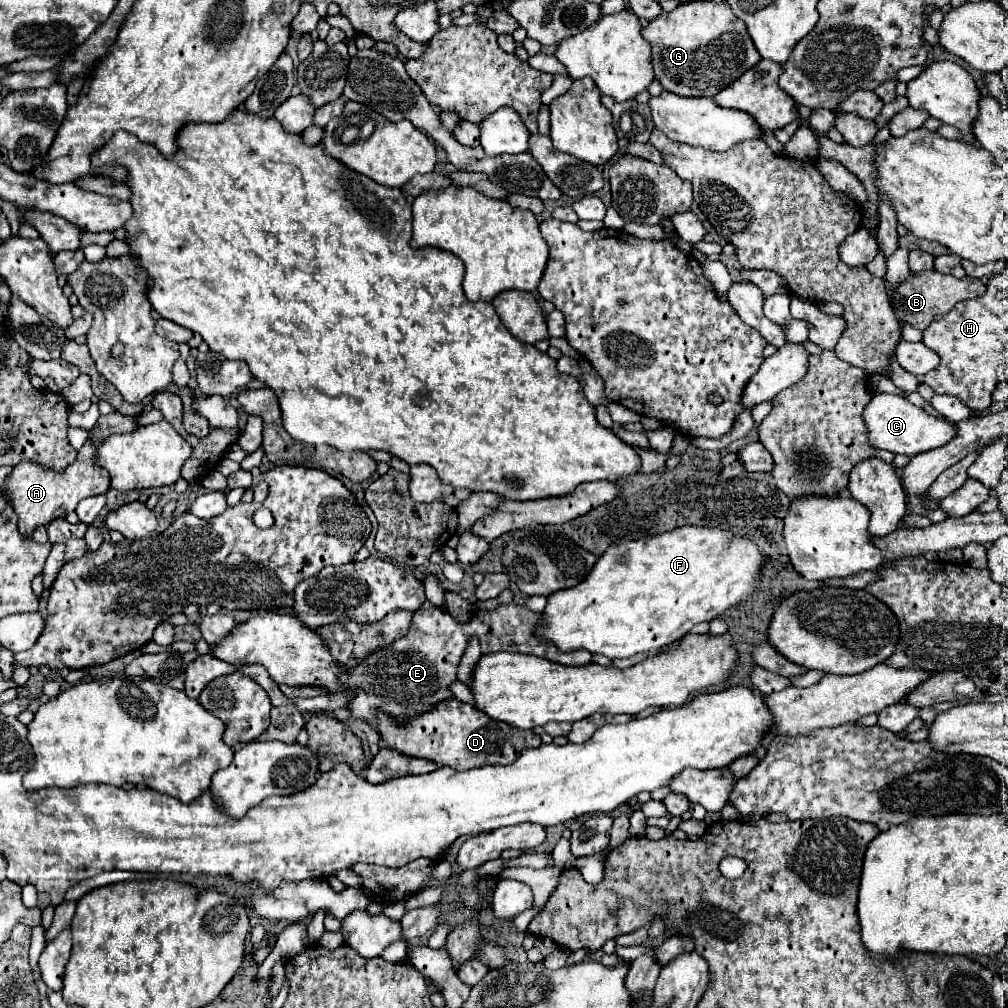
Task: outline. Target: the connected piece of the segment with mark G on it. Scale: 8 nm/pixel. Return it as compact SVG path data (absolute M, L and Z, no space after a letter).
M690 1L686 5L678 5L674 11L660 13L656 19L646 23L642 37L652 45L652 65L656 79L666 91L682 97L714 97L718 91L728 87L734 79L738 79L744 71L760 61L744 21L732 13L726 1Z

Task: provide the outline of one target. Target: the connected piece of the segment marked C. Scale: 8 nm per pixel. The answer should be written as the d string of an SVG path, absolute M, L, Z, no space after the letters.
M874 393L870 403L862 411L862 419L868 429L868 439L874 447L886 449L892 453L902 453L914 457L918 453L942 447L954 437L954 429L948 421L940 421L926 413L924 409L912 405L902 395L888 395L888 393Z

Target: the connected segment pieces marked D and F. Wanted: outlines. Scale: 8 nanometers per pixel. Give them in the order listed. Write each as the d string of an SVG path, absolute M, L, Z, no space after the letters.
M458 699L442 701L426 715L412 719L410 723L398 725L388 715L376 713L378 719L378 733L386 741L390 749L402 751L410 757L430 759L436 765L448 765L456 771L464 771L470 767L482 765L508 765L520 757L520 753L528 747L540 747L542 741L532 731L514 729L502 721L494 721L480 709L460 703Z
M686 525L660 535L612 545L596 561L586 581L548 597L538 635L552 641L562 651L588 649L590 653L602 653L610 659L632 657L636 653L654 653L680 639L696 623L712 621L730 607L750 601L752 593L758 591L762 569L766 565L768 557L750 537L734 535L732 531L718 527Z

